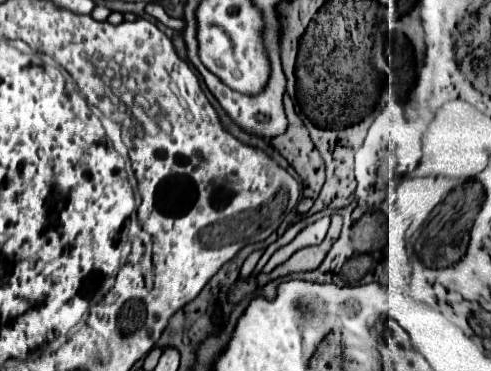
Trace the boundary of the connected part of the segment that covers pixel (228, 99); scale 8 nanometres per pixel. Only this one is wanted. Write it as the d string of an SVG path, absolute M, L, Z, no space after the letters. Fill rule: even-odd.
M187 45L187 57L189 57L189 63L197 67L197 71L201 73L201 77L205 79L209 91L217 97L217 101L221 103L221 107L231 115L231 119L241 125L245 131L251 131L251 133L257 133L257 135L263 135L267 139L275 137L275 135L281 135L285 129L287 129L287 119L285 119L285 111L283 111L283 93L285 93L285 85L265 85L263 93L257 93L255 97L247 97L245 93L239 93L227 85L223 85L223 81L219 81L219 77L211 75L211 71L199 61L197 53L193 53L193 47Z

